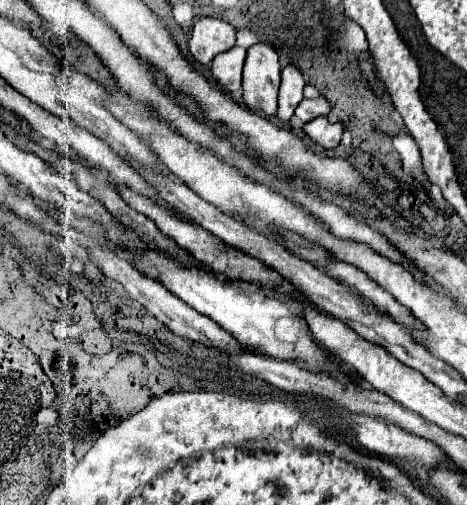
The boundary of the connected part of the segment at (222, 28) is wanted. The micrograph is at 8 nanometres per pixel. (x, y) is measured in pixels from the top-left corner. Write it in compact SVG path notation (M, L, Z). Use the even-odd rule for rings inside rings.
M204 17L194 23L188 47L198 63L208 65L218 53L232 49L234 43L236 43L236 29L228 21Z

